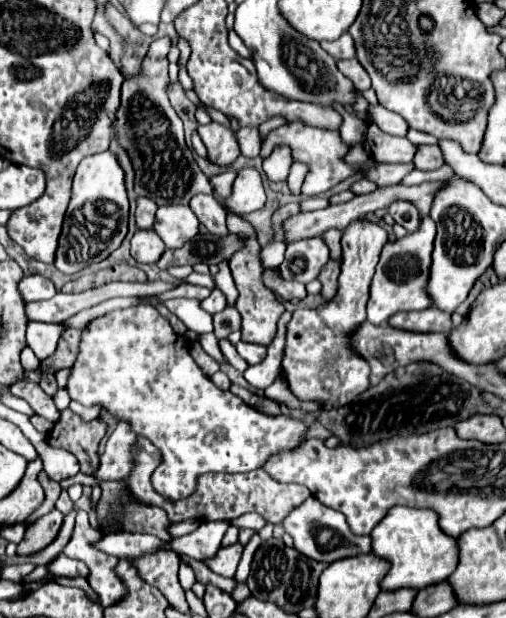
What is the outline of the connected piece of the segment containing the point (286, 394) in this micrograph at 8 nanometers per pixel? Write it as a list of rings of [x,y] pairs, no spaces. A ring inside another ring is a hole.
[[[281,374],[277,376],[277,380],[265,388],[265,396],[267,398],[273,398],[277,402],[285,402],[289,408],[303,408],[307,412],[317,412],[313,408],[319,408],[319,402],[305,402],[305,400],[299,400],[287,386],[287,378]]]

